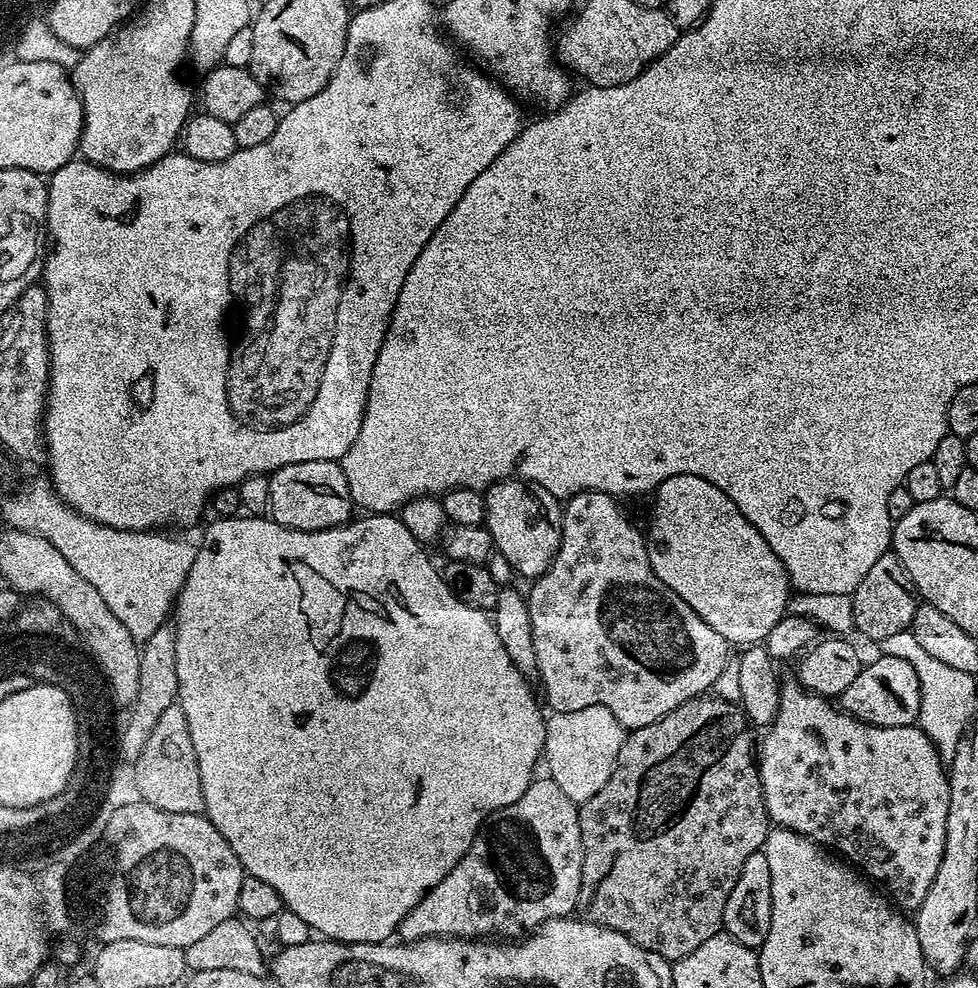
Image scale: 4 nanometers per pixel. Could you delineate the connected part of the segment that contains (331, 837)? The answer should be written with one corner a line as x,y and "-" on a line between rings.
364,514
353,518
347,524
339,524
337,528
327,528
317,532
303,532
282,526
278,521
264,516
226,516
213,519
213,524
204,532
204,537
198,540
194,566
190,566
190,574
186,582
180,587
180,595
176,597
174,605
174,627
176,641
174,654
176,655
176,669
178,670
178,703
182,714
186,714
186,724
190,726
190,738
194,742
194,752
198,758
198,774
202,778
202,794
204,795
204,812
208,820
216,825
218,834
230,842
236,849
238,862
242,862
245,873
254,878
268,880
274,890
278,890
278,898
282,898
285,906
290,906
291,911
298,912
304,922
312,928
313,933
323,933
327,939
338,940
341,944
383,944
393,939
394,933
399,929
402,918
418,906
418,902
454,866
458,866
460,859
467,854
474,838
480,832
480,827
487,820
488,815
502,810
502,806
510,806
510,802
518,802
522,794
532,785
537,775
536,763
542,760
544,744
542,741
542,725
545,723
545,713
540,713
540,708
532,697
532,688
529,677
523,676
510,662
510,654
506,654
506,646
498,642
498,630
494,626
492,616
485,609
475,608
462,602
449,590
444,581
441,569
432,565
432,560
427,556
425,545
406,530
406,526
396,514

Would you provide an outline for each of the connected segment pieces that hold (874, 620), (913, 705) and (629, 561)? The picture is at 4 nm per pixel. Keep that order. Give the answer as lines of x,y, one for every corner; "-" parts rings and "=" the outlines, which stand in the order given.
891,550
882,554
882,558
874,562
874,566
870,566
866,578
862,578
862,582
858,582
858,586
852,591
851,598
856,623
855,631
861,632
872,642
909,631
918,607
918,593
912,587
912,582
908,579
902,562
=
877,655
876,660
872,660
861,667
858,678
846,686
846,690
838,698
839,707
851,716
857,716
862,722
867,724
877,724
878,726
913,726
920,719
920,707
922,706
922,690
918,674
914,672
914,666
906,662
903,658
893,656
=
583,492
577,496
567,497
562,508
564,517
558,550
547,570
531,581
532,589
527,589
526,599
530,614
530,630
534,630
536,676
544,687
544,696
548,699
549,709
552,712
569,712
586,710
586,706
606,706
606,710
610,710
610,714
618,718
618,722
625,730
631,730
650,726
650,722
658,722
658,718
682,706
682,702
705,695
718,678
718,674
722,674
724,667
730,663
728,656
730,645
722,638
722,634
718,634
718,630
706,626
706,622
702,622
702,618
698,618
698,614
694,614
694,610
690,610
690,606
686,606
686,602
682,602
682,598
678,598
678,594
674,594
674,590
667,588
662,578
654,574
648,557
648,541
645,533
641,529
639,532
624,517
623,510
616,504
619,504
617,497
610,496
607,492

